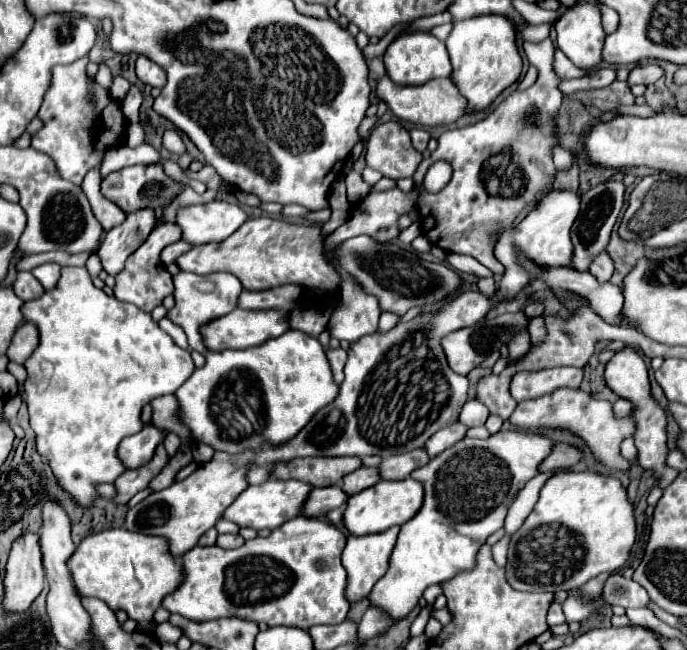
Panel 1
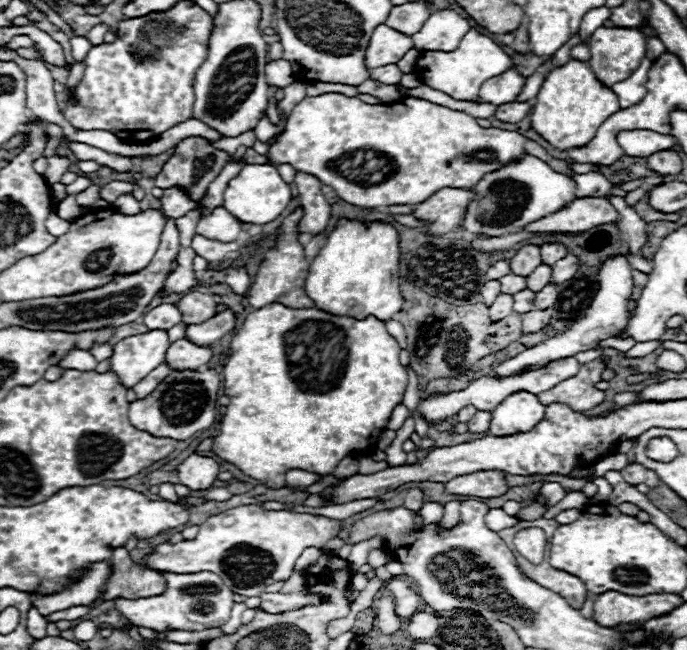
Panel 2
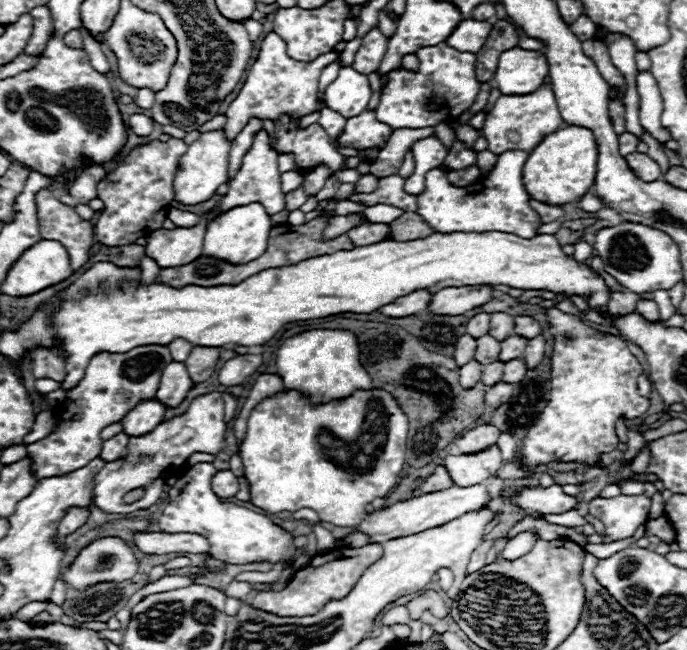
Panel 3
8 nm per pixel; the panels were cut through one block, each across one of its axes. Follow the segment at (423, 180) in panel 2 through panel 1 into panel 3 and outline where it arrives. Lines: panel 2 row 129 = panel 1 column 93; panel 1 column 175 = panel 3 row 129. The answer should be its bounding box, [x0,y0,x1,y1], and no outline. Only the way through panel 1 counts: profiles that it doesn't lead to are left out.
[338,110,392,152]

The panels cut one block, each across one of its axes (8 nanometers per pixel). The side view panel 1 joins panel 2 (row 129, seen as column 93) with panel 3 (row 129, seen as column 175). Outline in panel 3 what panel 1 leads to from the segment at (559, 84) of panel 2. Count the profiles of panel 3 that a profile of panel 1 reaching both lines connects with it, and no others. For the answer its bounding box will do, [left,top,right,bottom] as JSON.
[524,126,598,204]

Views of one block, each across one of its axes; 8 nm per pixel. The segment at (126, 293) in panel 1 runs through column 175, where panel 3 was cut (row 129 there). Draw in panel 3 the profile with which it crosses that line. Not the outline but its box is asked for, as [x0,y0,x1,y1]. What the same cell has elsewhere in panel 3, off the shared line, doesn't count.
[224,32,338,142]

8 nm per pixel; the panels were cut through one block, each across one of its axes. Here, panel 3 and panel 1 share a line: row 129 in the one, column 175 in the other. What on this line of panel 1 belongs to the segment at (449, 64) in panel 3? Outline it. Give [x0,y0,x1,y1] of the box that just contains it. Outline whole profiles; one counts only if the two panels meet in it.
[174,330,338,454]

